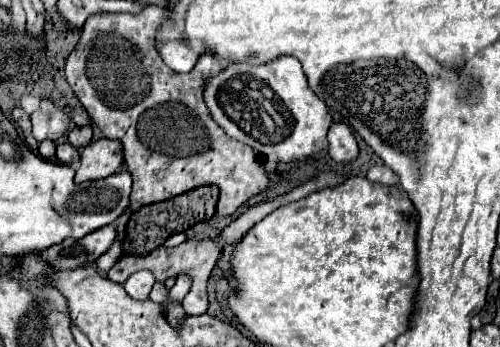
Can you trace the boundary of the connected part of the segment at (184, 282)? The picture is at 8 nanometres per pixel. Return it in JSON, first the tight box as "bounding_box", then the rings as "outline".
{"bounding_box":[162,274,191,314],"outline":[[[181,274],[176,278],[175,285],[170,289],[168,299],[162,303],[164,314],[167,314],[169,305],[172,302],[181,303],[183,298],[189,292],[191,287],[191,280],[185,274]]]}

